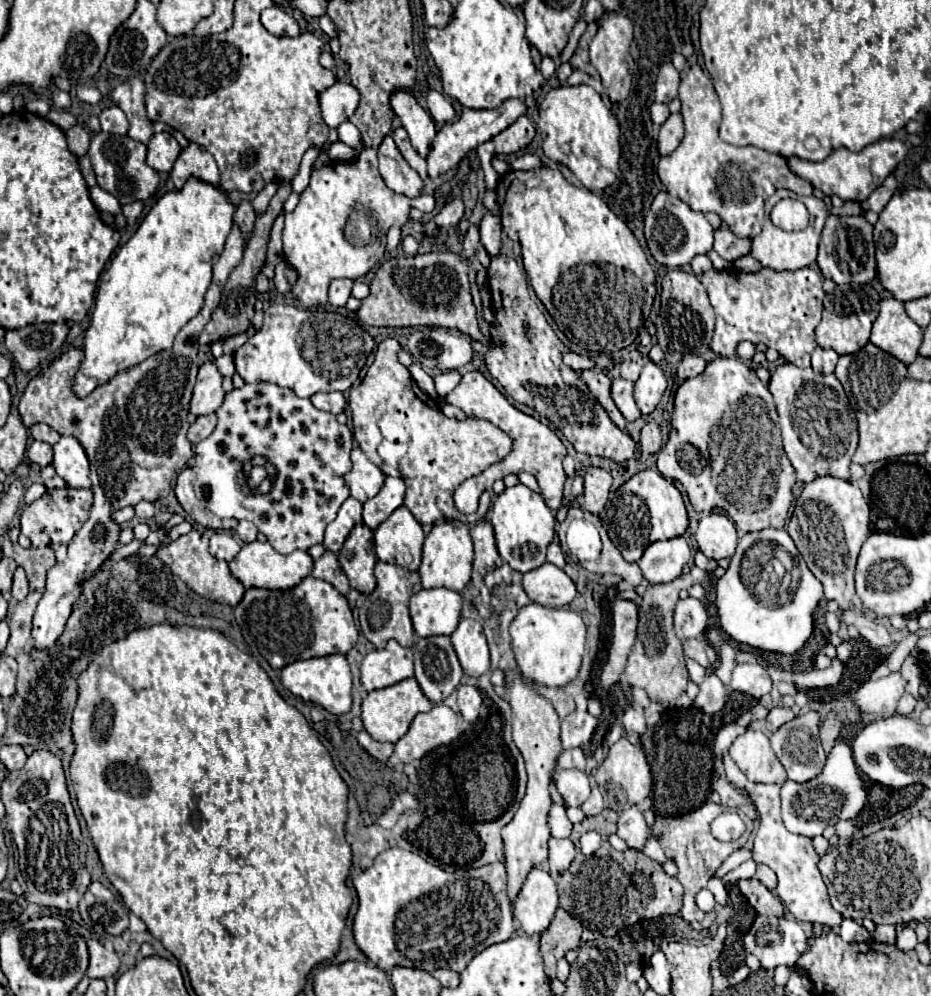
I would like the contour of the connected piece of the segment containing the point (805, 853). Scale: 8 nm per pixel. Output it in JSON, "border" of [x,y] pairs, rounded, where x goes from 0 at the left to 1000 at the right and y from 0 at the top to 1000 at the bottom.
{"border":[[[782,756],[778,758],[778,772],[780,772],[782,784],[786,788],[799,792],[816,816],[816,830],[810,840],[808,858],[810,858],[812,866],[823,866],[829,874],[834,874],[834,879],[836,879],[834,899],[842,905],[842,909],[849,913],[849,917],[857,925],[870,925],[870,927],[881,927],[881,929],[889,929],[889,931],[896,931],[896,929],[903,927],[904,921],[893,910],[887,889],[885,889],[883,879],[876,870],[881,860],[876,858],[872,844],[864,838],[853,838],[853,836],[844,834],[842,826],[840,826],[836,788],[821,788],[821,786],[803,784],[795,776],[791,766],[782,760]]]}

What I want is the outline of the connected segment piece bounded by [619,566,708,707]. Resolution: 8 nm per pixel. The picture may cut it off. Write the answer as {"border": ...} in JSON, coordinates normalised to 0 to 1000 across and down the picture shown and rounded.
{"border":[[[745,568],[739,577],[733,577],[720,585],[711,587],[698,587],[690,599],[687,605],[687,623],[685,623],[685,642],[681,647],[681,654],[675,660],[675,668],[666,679],[665,687],[669,691],[675,682],[679,690],[692,690],[699,706],[705,704],[709,708],[724,708],[726,702],[730,700],[733,694],[737,694],[739,686],[739,674],[735,666],[735,656],[733,656],[733,646],[724,638],[722,630],[722,613],[724,607],[728,605],[728,595],[730,591],[741,591],[745,586],[754,586],[759,581],[759,574]]]}

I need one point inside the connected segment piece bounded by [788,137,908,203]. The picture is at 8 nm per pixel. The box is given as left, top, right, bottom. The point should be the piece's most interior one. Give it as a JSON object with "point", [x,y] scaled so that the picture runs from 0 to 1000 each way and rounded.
{"point":[915,177]}

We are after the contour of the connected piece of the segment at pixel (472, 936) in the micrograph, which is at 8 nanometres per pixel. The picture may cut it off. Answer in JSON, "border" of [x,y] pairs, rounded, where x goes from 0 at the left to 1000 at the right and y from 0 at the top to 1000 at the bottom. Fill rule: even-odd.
{"border":[[[423,848],[410,854],[400,870],[380,881],[380,891],[387,903],[380,921],[380,943],[397,967],[412,975],[432,969],[460,977],[470,971],[494,977],[509,959],[548,943],[552,935],[550,909],[544,901],[541,866],[488,874],[488,883],[483,883],[483,874],[455,864],[446,850],[439,853]],[[423,943],[427,953],[423,951]]]}

